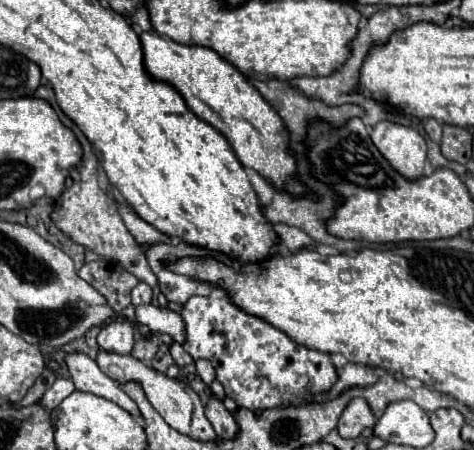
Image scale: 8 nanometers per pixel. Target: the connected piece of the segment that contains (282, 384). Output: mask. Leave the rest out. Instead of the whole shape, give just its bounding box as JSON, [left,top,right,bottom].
[182,288,338,411]

